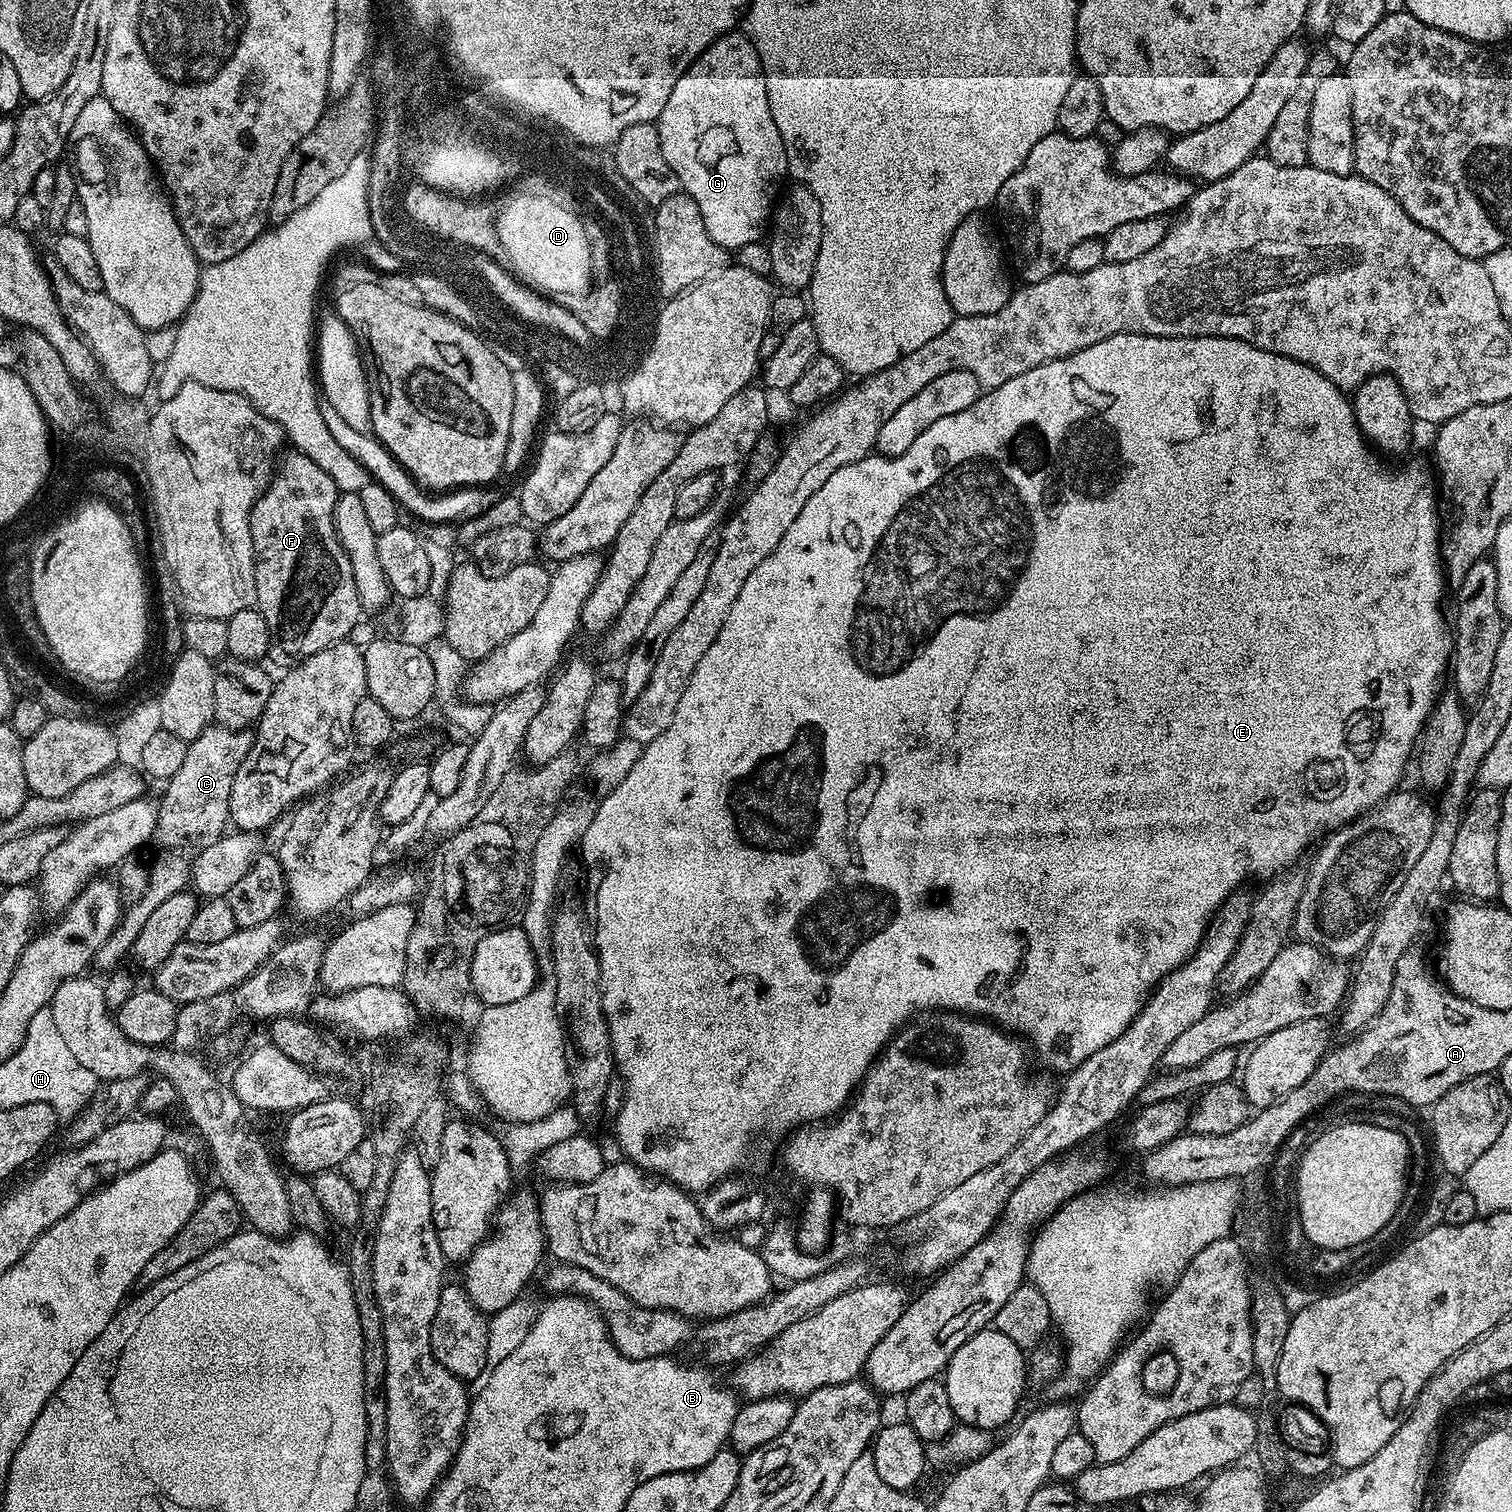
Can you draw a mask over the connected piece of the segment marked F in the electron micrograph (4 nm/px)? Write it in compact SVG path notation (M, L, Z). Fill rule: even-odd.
M288 450L279 457L272 480L261 492L260 497L256 499L256 505L252 507L252 512L248 516L250 518L250 534L254 542L254 554L256 555L255 607L259 608L262 618L266 618L266 626L270 626L272 646L268 649L267 659L273 660L280 667L280 670L287 670L299 664L301 660L310 658L330 646L347 641L350 630L354 630L354 626L361 623L362 620L360 599L354 590L354 574L350 570L350 558L346 558L346 550L342 550L342 542L338 542L338 534L334 530L334 506L337 495L336 483L326 474L326 470L321 470L314 462L310 462L310 458L306 458L306 454Z

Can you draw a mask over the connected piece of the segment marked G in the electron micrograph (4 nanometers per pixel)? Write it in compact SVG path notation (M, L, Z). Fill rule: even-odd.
M733 30L727 32L725 36L719 36L682 74L682 78L674 82L674 90L670 90L670 99L666 102L666 106L662 106L662 114L659 120L655 121L655 126L658 130L658 138L662 142L662 155L666 157L666 162L670 162L670 170L678 174L681 189L687 196L694 198L702 214L702 222L706 222L706 230L710 238L714 238L714 242L718 242L718 246L726 250L735 250L760 240L765 235L766 225L769 223L778 193L781 191L780 183L788 176L788 163L782 134L778 134L778 126L774 126L774 114L770 114L770 98L766 98L766 78L762 70L762 62L758 58L758 50L754 50L754 46L743 31Z

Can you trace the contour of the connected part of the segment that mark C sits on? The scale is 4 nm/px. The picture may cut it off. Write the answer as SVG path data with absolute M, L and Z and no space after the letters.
M213 723L198 738L188 741L188 753L178 769L166 782L168 788L164 798L160 798L158 807L160 817L156 823L154 845L157 852L148 864L148 889L136 904L127 905L121 915L120 925L106 938L106 946L98 950L94 961L95 967L112 970L123 956L127 957L134 946L134 938L142 931L146 918L166 898L174 898L174 894L185 891L192 878L192 864L206 850L206 846L214 846L218 838L224 835L230 824L230 786L234 786L234 774L238 774L238 766L250 754L253 733L248 730L230 730L221 724Z

